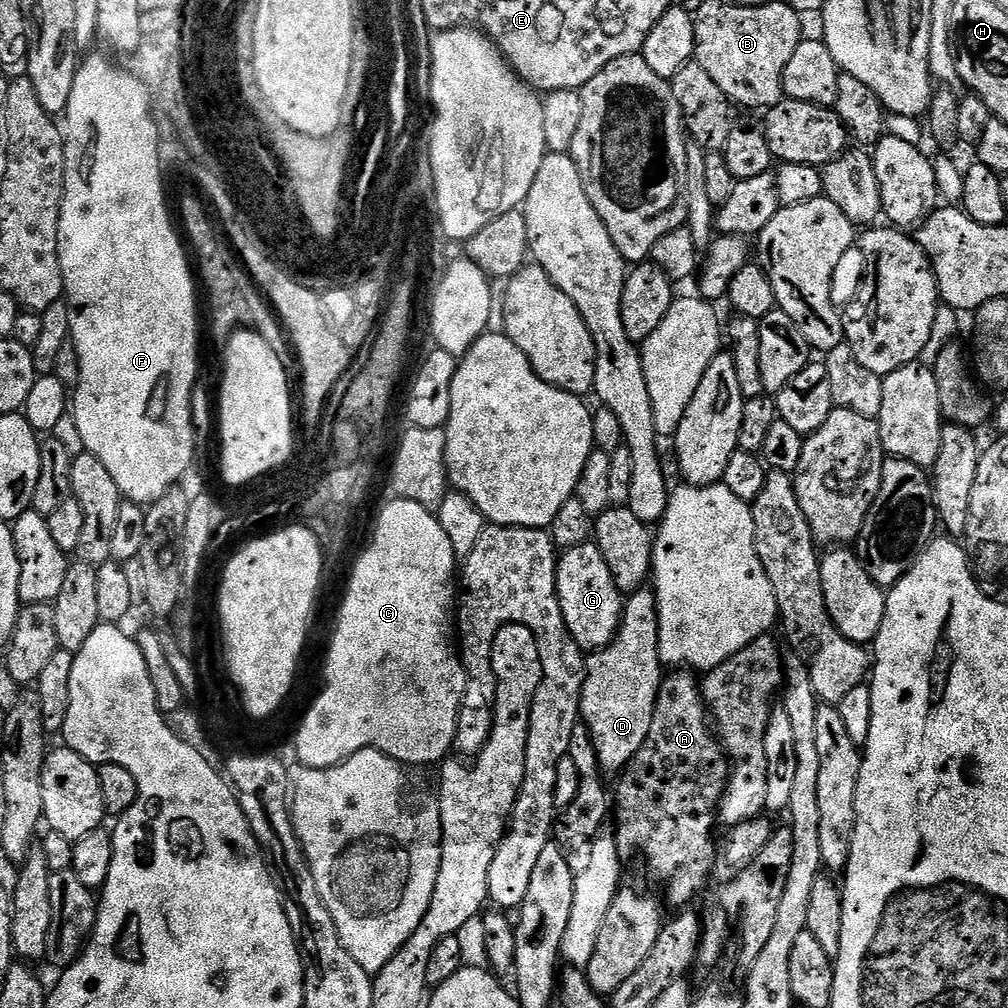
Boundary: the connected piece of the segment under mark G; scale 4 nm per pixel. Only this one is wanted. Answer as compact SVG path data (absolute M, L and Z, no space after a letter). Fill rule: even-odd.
M595 542L566 548L559 553L556 561L556 593L562 606L562 618L566 618L566 626L581 650L591 654L612 643L620 631L625 597L618 590L614 574L610 574L610 566L606 566L606 558L602 558L602 550L598 550Z

